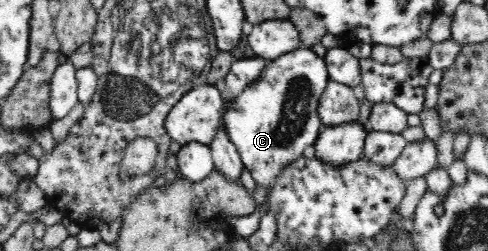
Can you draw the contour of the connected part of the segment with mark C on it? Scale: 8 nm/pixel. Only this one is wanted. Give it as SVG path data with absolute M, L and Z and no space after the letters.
M301 47L277 59L266 60L262 74L235 97L222 122L256 184L266 190L273 188L284 169L302 157L308 145L314 145L323 125L318 118L318 105L329 81L323 57Z

